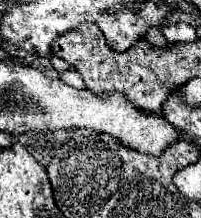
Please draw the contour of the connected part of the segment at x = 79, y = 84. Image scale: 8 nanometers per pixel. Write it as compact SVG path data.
M75 70L61 72L61 80L63 80L65 84L69 84L69 86L75 86L75 88L85 88L81 74L79 74L79 72L75 72Z

